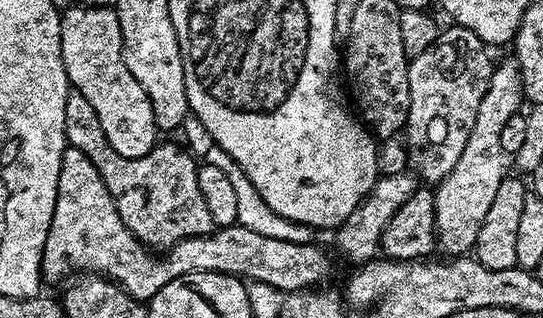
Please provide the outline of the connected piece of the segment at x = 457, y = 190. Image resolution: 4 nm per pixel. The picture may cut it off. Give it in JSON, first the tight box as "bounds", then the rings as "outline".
{"bounds":[433,60,522,258],"outline":[[[512,60],[502,65],[500,62],[493,70],[487,95],[483,95],[483,103],[479,103],[479,115],[475,115],[475,127],[471,127],[471,135],[467,135],[467,147],[463,147],[459,163],[451,167],[451,175],[435,185],[433,202],[437,243],[440,252],[445,252],[442,254],[450,258],[468,254],[477,244],[479,227],[483,227],[483,219],[495,199],[495,191],[499,191],[499,183],[507,176],[507,155],[499,138],[503,135],[507,119],[511,119],[522,108],[521,101],[521,72]]]}

